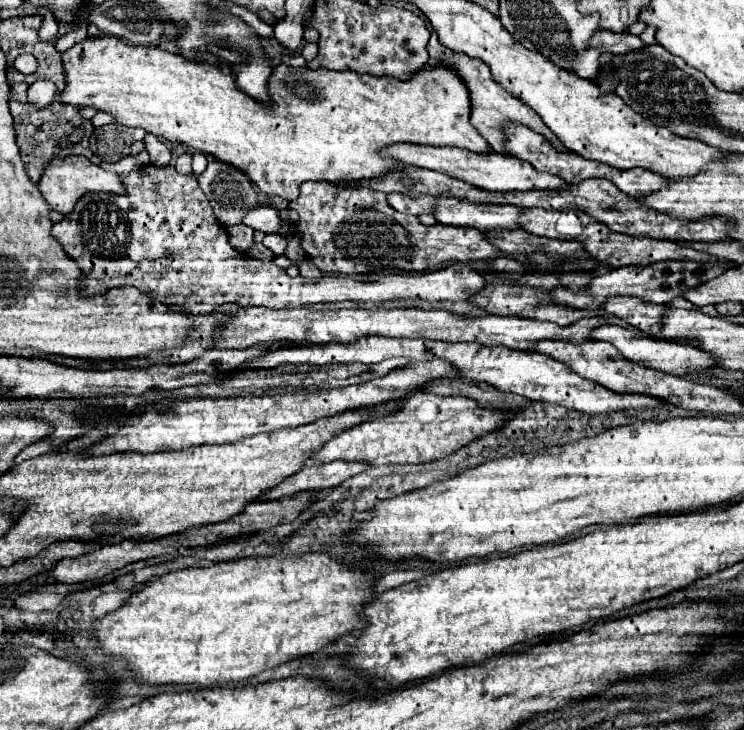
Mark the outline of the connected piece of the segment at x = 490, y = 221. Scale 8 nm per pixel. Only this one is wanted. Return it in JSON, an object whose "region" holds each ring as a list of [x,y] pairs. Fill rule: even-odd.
{"region":[[[442,195],[436,199],[436,221],[442,225],[456,227],[474,227],[478,231],[490,229],[520,229],[518,217],[520,207],[514,205],[486,205],[486,203],[468,203],[466,199],[452,199]]]}

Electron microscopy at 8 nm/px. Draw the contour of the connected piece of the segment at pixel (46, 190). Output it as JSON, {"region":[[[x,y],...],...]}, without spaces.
{"region":[[[64,157],[64,159],[54,159],[46,169],[44,175],[40,177],[40,183],[36,185],[40,195],[46,199],[50,209],[66,215],[74,209],[76,201],[86,193],[86,191],[106,191],[106,193],[122,193],[124,185],[120,183],[120,177],[116,173],[104,171],[98,165],[90,163],[86,157]]]}

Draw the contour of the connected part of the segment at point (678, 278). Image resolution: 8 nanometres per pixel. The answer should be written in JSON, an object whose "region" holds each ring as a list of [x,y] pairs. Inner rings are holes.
{"region":[[[680,259],[680,261],[656,261],[644,267],[620,267],[620,269],[610,269],[606,273],[600,273],[592,279],[590,289],[588,291],[580,291],[580,293],[572,293],[566,287],[556,287],[552,289],[552,299],[558,305],[566,305],[566,307],[574,307],[574,309],[602,309],[604,301],[608,297],[614,295],[632,295],[632,297],[640,297],[644,301],[650,303],[670,303],[672,299],[684,295],[688,289],[698,287],[700,283],[706,283],[718,275],[722,275],[728,269],[726,263],[716,261],[716,263],[696,263],[696,261],[688,261],[688,259]]]}

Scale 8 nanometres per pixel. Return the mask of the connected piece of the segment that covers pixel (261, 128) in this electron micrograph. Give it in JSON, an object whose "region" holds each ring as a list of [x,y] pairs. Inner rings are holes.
{"region":[[[86,37],[84,41],[76,43],[74,47],[66,49],[62,53],[62,67],[64,67],[64,79],[66,79],[66,87],[60,93],[60,103],[64,105],[74,105],[74,107],[94,107],[98,111],[110,113],[114,117],[116,123],[126,125],[126,127],[142,127],[146,133],[152,133],[156,137],[164,137],[166,141],[178,141],[182,145],[188,145],[200,153],[212,155],[218,161],[224,161],[232,167],[240,167],[240,171],[244,171],[254,185],[258,185],[258,189],[262,193],[268,195],[278,195],[286,201],[292,201],[298,197],[298,189],[304,181],[328,181],[334,185],[342,185],[342,179],[352,179],[352,181],[360,181],[360,179],[372,179],[372,177],[380,177],[388,171],[394,171],[392,167],[398,163],[394,159],[384,159],[380,155],[382,149],[396,145],[396,143],[420,143],[420,145],[454,145],[454,147],[462,147],[462,149],[470,149],[474,153],[488,153],[490,147],[486,143],[486,139],[474,131],[474,127],[470,125],[470,99],[468,99],[468,89],[466,85],[458,79],[458,75],[452,69],[446,67],[424,67],[420,73],[416,73],[412,79],[408,81],[400,81],[394,77],[374,77],[374,75],[362,75],[362,73],[354,73],[354,71],[330,71],[330,69],[306,69],[306,67],[288,67],[288,65],[276,65],[270,79],[268,79],[268,95],[270,95],[270,103],[268,107],[264,103],[256,103],[256,99],[252,99],[250,95],[244,95],[234,81],[234,71],[230,65],[226,63],[192,63],[190,59],[182,59],[182,55],[170,53],[170,51],[162,51],[158,47],[136,47],[136,45],[126,45],[126,41],[118,39],[118,37]]]}

